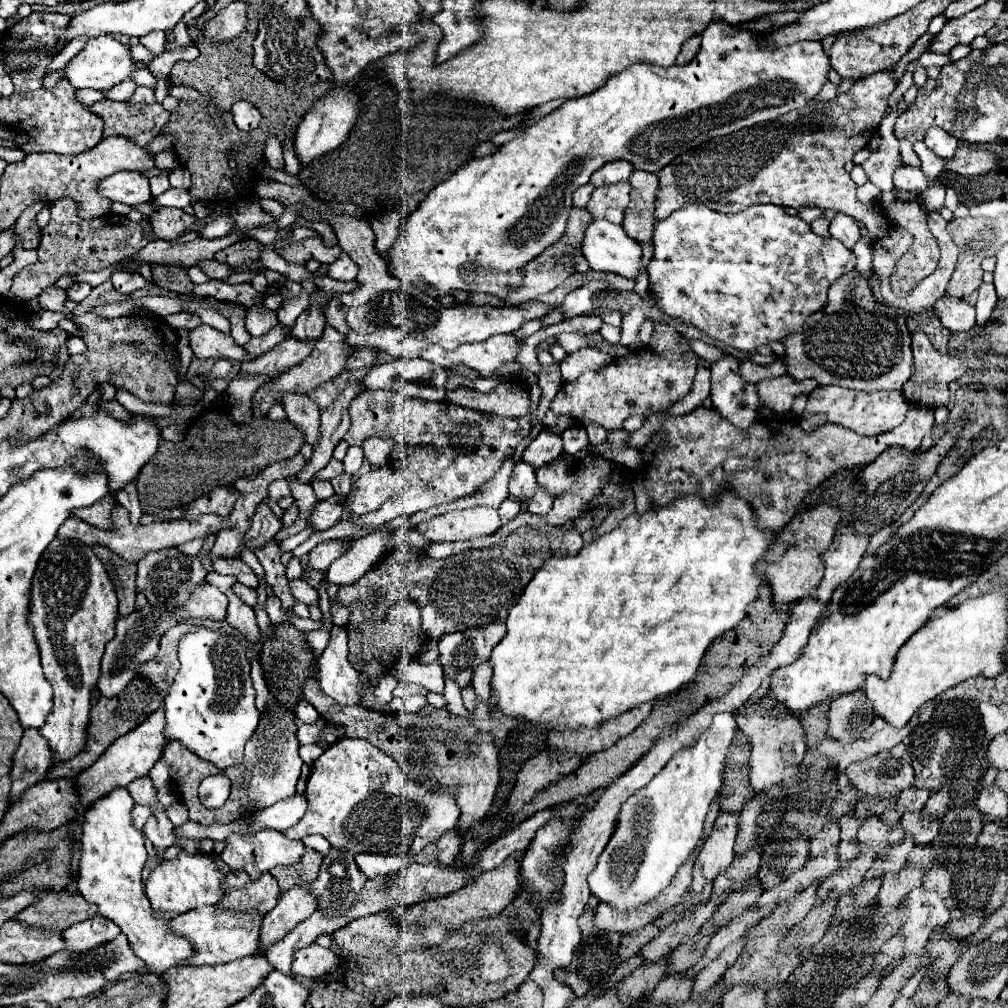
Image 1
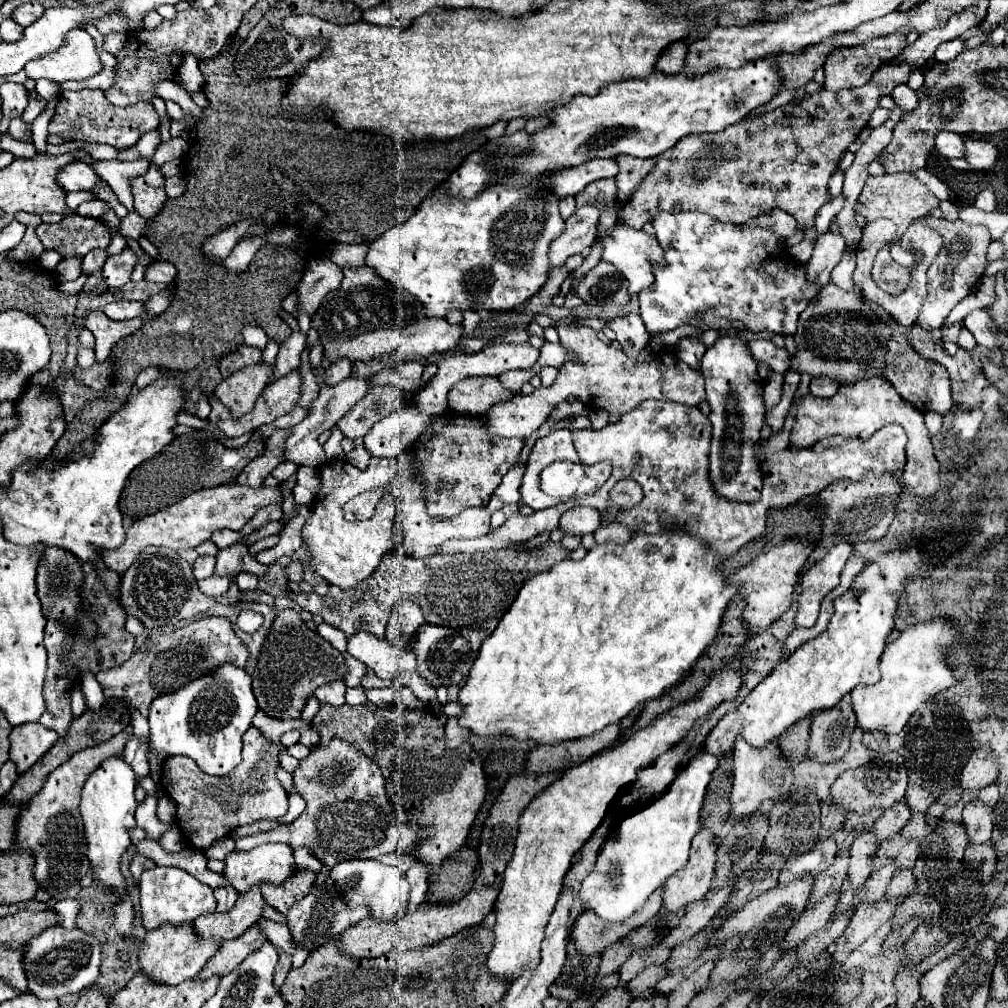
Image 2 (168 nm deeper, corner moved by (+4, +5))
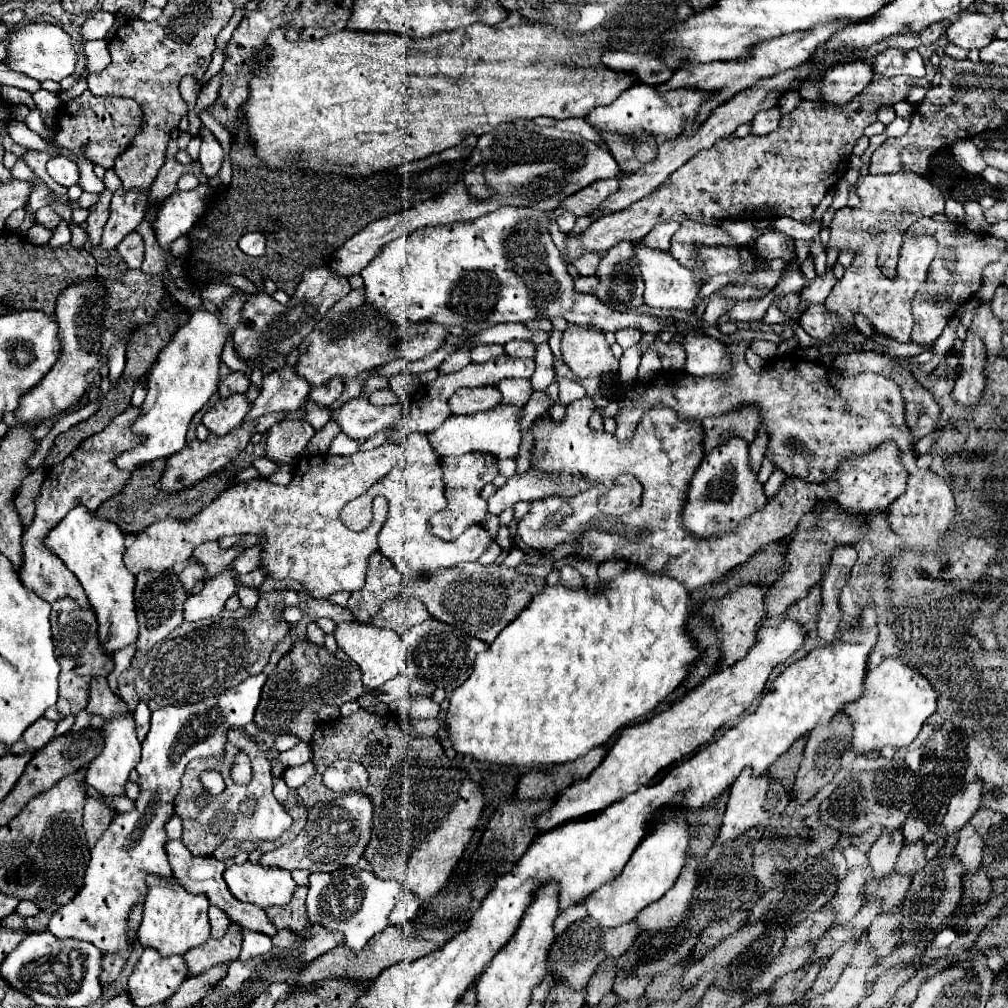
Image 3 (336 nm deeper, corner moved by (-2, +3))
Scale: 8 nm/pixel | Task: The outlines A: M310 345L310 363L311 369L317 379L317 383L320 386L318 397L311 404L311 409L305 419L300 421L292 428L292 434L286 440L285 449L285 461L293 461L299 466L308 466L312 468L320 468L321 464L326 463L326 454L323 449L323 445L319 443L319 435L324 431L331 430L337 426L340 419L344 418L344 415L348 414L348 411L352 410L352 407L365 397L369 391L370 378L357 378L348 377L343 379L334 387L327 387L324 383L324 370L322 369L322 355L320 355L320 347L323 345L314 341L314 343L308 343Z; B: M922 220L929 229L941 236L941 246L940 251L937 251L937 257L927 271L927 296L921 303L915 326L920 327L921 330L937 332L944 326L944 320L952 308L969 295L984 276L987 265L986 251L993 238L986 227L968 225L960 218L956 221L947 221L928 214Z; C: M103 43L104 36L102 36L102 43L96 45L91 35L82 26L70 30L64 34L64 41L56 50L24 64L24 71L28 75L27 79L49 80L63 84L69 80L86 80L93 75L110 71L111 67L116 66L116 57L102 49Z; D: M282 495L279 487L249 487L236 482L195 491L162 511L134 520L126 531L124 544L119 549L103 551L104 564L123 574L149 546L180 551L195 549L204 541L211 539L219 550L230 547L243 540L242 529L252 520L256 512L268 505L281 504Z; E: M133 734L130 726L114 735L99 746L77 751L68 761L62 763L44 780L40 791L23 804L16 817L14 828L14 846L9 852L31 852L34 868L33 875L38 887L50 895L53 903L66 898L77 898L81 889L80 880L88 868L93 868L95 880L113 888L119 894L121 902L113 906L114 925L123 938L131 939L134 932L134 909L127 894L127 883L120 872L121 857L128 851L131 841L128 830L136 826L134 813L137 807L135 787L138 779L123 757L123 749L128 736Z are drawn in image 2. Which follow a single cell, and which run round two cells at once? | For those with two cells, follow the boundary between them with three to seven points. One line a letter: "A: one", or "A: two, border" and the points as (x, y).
A: one
B: one
C: two, border (94, 43), (99, 61), (105, 70)
D: two, border (241, 529), (233, 530), (220, 527), (210, 538)
E: two, border (122, 755), (107, 757), (89, 774), (81, 788), (79, 812), (91, 866)

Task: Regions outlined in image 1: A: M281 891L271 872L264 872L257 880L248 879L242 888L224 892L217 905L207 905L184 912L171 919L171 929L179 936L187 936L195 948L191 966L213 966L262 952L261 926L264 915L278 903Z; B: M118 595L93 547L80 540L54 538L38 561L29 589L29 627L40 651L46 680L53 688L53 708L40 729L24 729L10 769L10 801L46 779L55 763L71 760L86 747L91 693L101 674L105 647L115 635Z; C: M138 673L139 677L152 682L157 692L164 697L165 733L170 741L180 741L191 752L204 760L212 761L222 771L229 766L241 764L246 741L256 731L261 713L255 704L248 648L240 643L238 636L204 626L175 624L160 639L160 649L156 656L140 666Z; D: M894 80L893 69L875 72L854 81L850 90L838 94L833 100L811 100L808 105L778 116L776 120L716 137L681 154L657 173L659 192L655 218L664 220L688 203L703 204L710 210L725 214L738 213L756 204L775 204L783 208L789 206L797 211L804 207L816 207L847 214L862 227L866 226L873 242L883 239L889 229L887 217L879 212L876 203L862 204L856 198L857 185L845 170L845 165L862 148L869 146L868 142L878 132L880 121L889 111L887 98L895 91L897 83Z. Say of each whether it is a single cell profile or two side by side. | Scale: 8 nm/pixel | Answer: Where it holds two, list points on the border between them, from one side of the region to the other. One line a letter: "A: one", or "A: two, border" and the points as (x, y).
A: two, border (216, 905), (221, 908), (229, 907), (241, 910), (256, 907), (264, 914)
B: two, border (39, 729), (39, 733), (47, 742), (49, 761), (52, 764)
C: two, border (193, 627), (178, 640), (178, 668), (164, 697)
D: one

